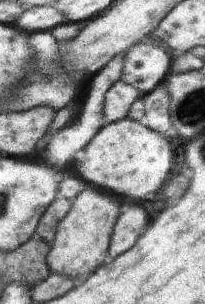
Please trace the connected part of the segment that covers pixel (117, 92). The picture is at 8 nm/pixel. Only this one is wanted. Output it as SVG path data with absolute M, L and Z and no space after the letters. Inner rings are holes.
M121 80L111 85L105 94L103 118L105 124L127 118L132 104L142 96L142 93L133 88L131 84L125 84Z

